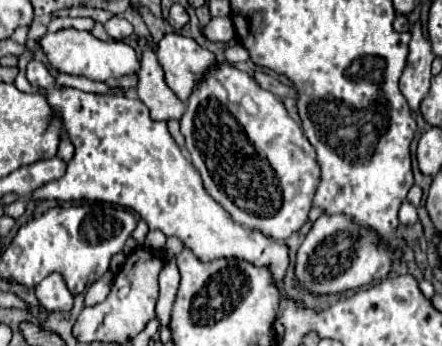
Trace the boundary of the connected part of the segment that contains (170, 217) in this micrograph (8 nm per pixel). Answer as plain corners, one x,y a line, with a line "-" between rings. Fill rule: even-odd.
30,61
26,79
34,87
42,87
48,103
62,115
64,129
76,147
64,177
46,183
34,191
36,199
58,201
106,201
136,211
150,229
176,235
184,247
192,249
202,261
220,257
238,257
254,265
268,265
280,285
288,267
288,247
250,231
230,219
230,215
206,193
194,165
182,157
180,147
168,133
166,123
152,121
140,99
126,95
94,95
70,87
56,85
48,67

